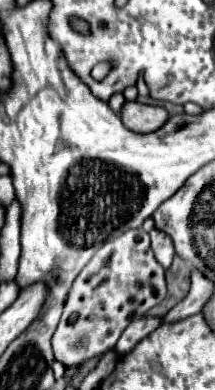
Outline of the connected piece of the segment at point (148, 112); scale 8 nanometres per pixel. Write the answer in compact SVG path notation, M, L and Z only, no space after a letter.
M126 101L122 105L120 119L130 131L150 133L150 131L156 131L158 127L162 127L162 123L166 123L168 113L164 107L158 107L158 105L144 105L138 101Z

